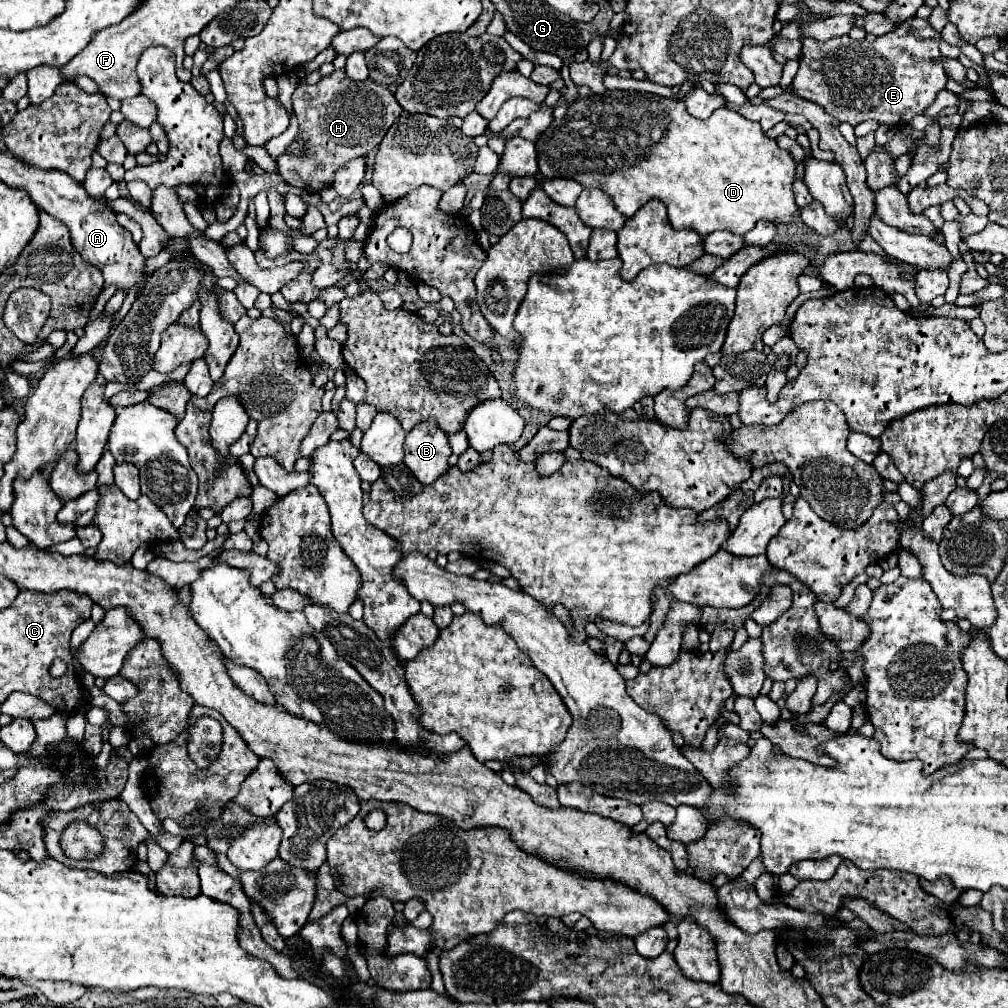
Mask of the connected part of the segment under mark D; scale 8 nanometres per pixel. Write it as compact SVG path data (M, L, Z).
M605 91L603 95L589 95L571 103L567 115L555 119L539 135L535 147L543 179L575 179L583 187L601 189L625 217L633 217L649 199L661 199L669 209L673 229L687 227L705 237L719 229L745 235L759 219L789 223L791 217L799 215L793 197L793 157L773 139L765 137L759 125L727 107L717 109L709 119L701 121L689 115L685 105L675 99L635 91Z

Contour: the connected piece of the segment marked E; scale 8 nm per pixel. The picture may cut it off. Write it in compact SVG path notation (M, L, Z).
M909 19L903 21L895 31L877 37L871 41L855 41L849 35L831 37L831 41L811 41L803 39L803 53L799 57L801 65L793 79L795 95L821 105L831 117L837 121L845 121L849 125L859 125L867 119L875 119L881 125L907 125L915 115L921 115L937 97L937 93L945 87L945 71L941 65L939 51L941 33L937 33L927 19Z

